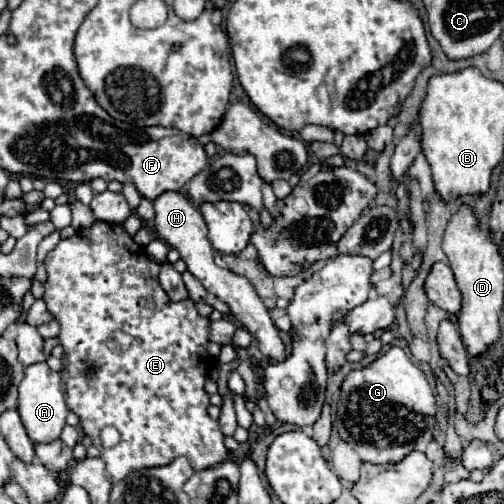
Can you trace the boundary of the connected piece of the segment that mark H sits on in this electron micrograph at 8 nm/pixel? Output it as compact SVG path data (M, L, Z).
M165 191L153 201L153 207L155 207L155 229L157 229L159 239L169 243L173 249L177 249L181 253L181 259L187 263L189 273L193 277L197 277L207 291L215 293L221 301L225 301L231 307L233 321L243 325L259 341L261 353L265 353L267 357L271 357L275 361L285 359L285 345L283 345L283 341L279 337L279 331L277 331L277 327L275 327L275 323L271 319L269 309L261 303L259 295L255 293L253 285L245 277L235 275L235 273L225 271L225 269L215 265L213 247L211 247L211 243L207 239L205 219L203 219L201 211L191 203L187 193Z

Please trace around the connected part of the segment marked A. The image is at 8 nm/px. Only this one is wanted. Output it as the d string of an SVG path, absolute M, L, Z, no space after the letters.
M33 363L25 367L25 377L19 385L17 411L33 443L49 443L51 439L57 439L61 435L61 429L65 427L65 417L69 413L65 405L65 393L61 389L61 375L51 371L47 363Z

